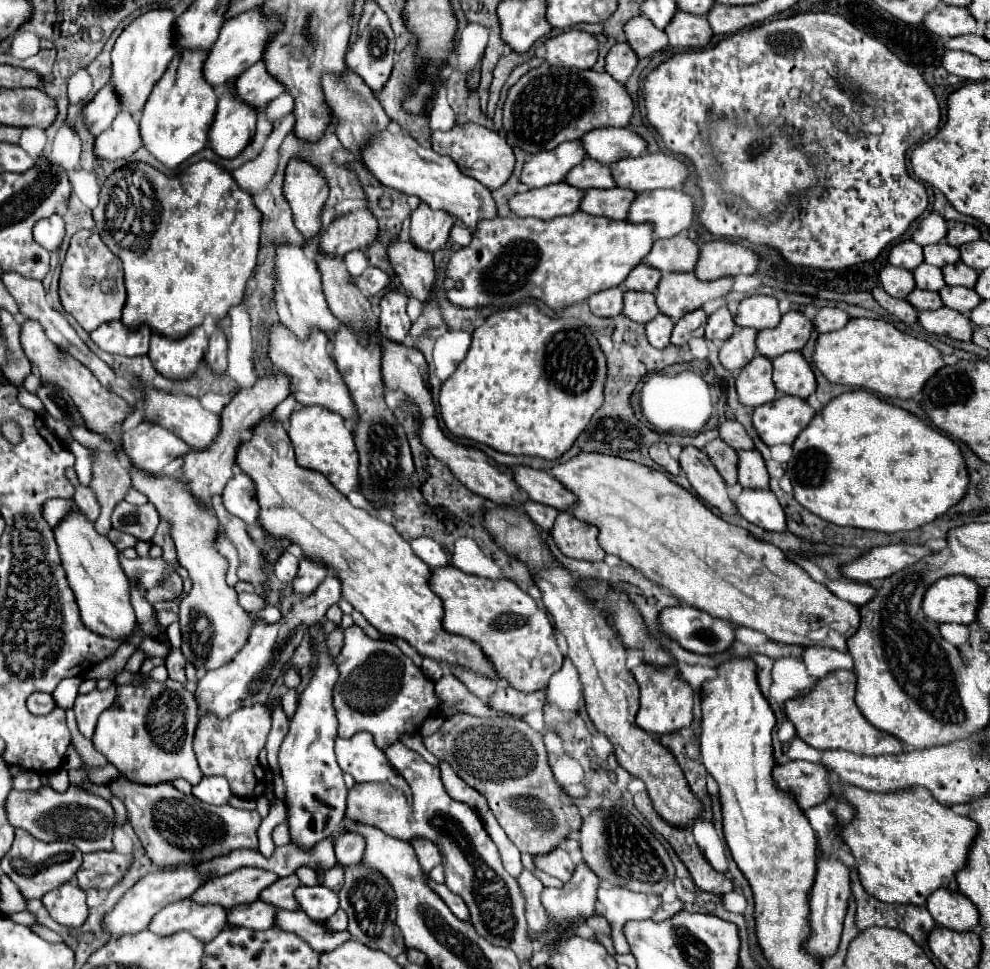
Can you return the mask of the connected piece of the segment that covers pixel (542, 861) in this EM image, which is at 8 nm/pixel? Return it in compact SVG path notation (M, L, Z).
M558 847L558 851L554 851L554 853L546 855L546 857L536 857L534 863L536 863L538 869L542 869L544 873L548 873L552 877L562 879L564 883L570 881L572 873L576 869L574 863L572 863L572 859L570 859L570 855L562 847Z

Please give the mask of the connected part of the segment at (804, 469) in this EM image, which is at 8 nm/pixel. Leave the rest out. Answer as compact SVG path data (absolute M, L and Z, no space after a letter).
M866 389L846 391L834 397L794 441L794 459L786 471L792 477L794 497L814 515L834 525L898 533L922 527L944 515L964 495L970 475L966 473L960 445L934 429L914 413L878 399Z

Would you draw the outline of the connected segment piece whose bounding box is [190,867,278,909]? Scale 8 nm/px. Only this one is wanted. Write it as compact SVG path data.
M242 867L228 875L214 877L206 883L202 883L194 893L192 901L204 903L204 905L222 905L224 909L230 909L234 905L252 903L258 899L260 891L272 885L278 879L276 873L270 873L266 869L254 869L254 867Z

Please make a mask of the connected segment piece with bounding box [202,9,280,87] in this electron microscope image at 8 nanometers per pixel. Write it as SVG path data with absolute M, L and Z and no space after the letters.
M260 9L254 11L246 11L238 17L234 17L234 21L226 21L220 29L220 37L214 43L214 47L210 49L206 61L204 61L204 79L212 85L226 85L232 79L240 77L240 73L244 73L250 65L258 63L262 59L262 49L266 45L266 41L280 29L280 21L276 21L274 17L266 17Z

